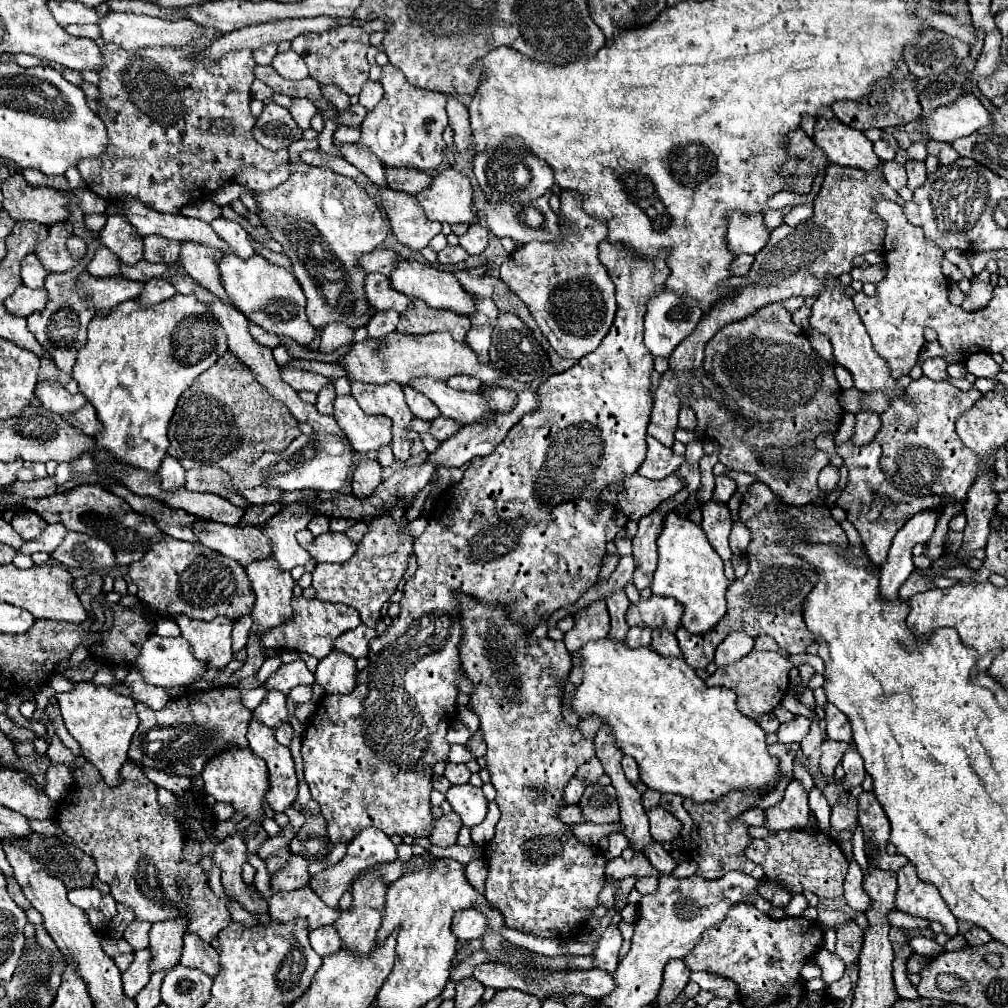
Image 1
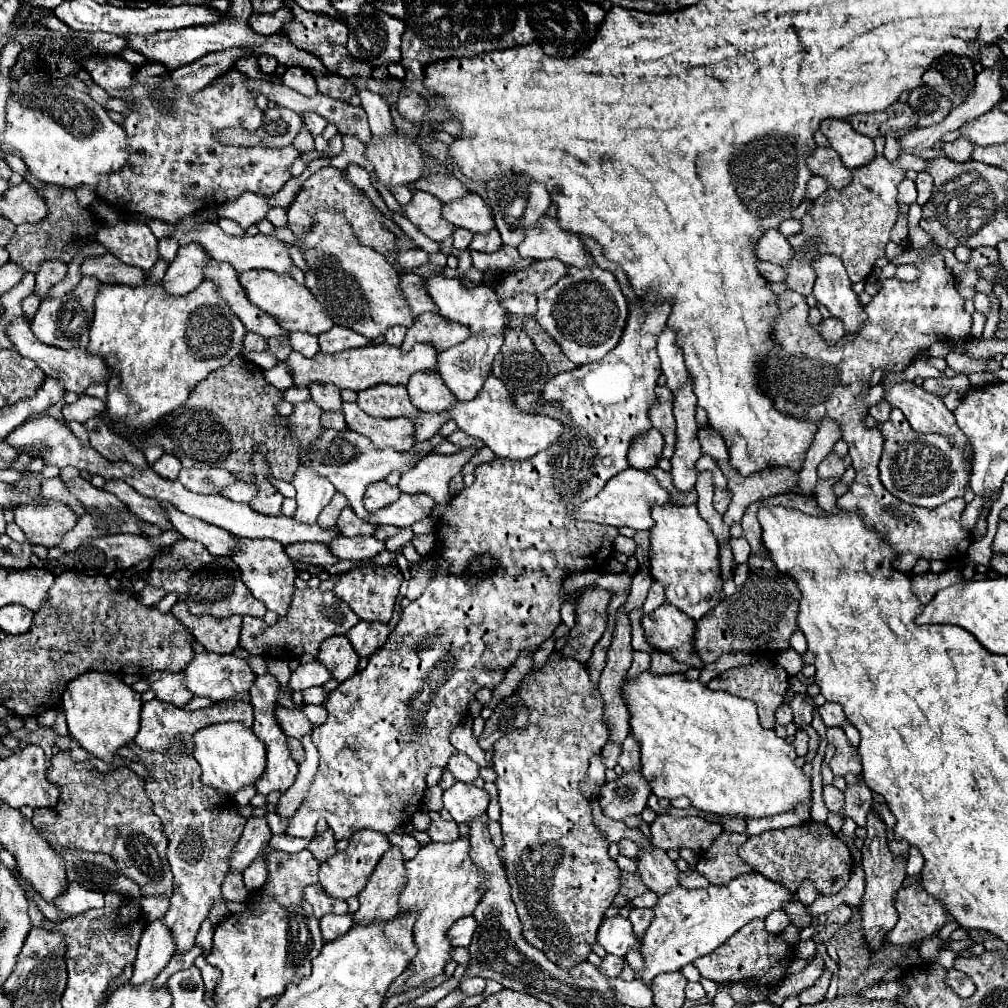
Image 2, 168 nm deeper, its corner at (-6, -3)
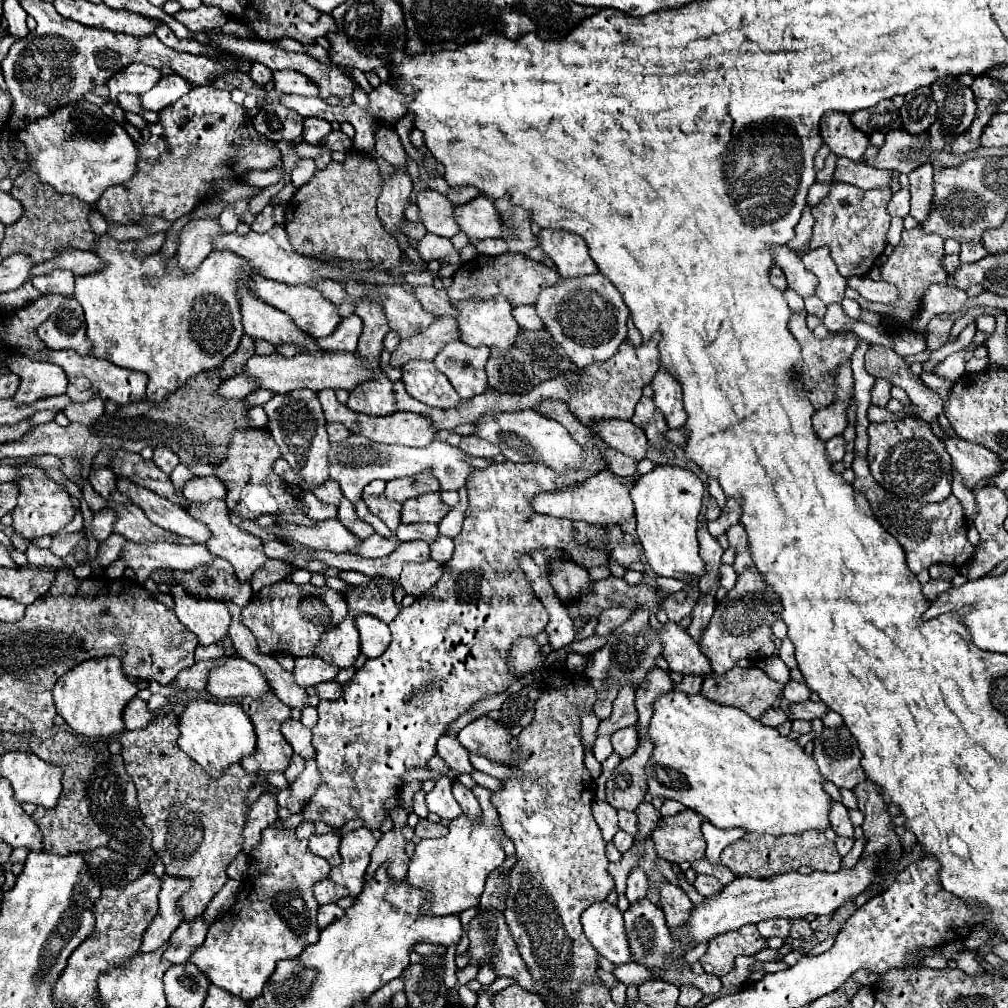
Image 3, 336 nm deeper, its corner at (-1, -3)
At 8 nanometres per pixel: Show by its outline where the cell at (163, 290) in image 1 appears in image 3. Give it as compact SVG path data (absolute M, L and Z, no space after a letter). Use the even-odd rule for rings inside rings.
M192 219L184 225L178 237L176 261L184 273L194 273L200 263L212 253L212 237L222 229L216 219Z

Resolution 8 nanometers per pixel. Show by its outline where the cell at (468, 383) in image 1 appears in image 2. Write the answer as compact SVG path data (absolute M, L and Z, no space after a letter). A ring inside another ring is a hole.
M467 337L463 343L449 347L447 351L441 351L437 357L439 373L443 375L443 381L447 387L455 393L459 401L471 401L475 395L479 395L485 379L491 375L491 363L493 357L499 353L499 347L503 345L503 337Z

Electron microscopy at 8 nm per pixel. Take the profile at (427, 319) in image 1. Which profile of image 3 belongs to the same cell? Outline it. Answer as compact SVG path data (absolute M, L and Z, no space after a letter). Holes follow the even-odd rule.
M436 317L430 327L422 329L422 333L400 339L398 349L394 349L394 353L390 357L390 365L402 367L404 363L408 363L412 359L432 361L448 341L458 337L458 333L460 333L460 329L458 329L454 317Z

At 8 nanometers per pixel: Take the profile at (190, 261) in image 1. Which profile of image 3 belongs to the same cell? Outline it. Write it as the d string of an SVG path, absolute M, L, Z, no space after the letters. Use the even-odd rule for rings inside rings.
M244 285L238 289L238 299L244 333L250 335L252 339L264 339L272 345L296 343L302 349L310 347L312 353L320 351L316 341L306 333L302 333L286 313L256 299Z

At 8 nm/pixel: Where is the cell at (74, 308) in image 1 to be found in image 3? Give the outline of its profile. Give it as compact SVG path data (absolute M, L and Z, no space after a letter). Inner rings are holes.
M70 295L64 297L58 311L50 315L38 329L40 341L48 349L74 349L80 355L90 353L90 343L86 339L86 321L80 303Z

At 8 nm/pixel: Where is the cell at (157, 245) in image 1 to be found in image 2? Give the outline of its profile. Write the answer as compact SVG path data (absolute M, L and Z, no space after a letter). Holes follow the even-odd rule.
M165 237L163 241L159 241L159 255L161 255L161 259L173 261L173 259L175 259L175 253L177 253L177 249L179 249L179 243L177 243L177 239L173 241L171 237Z

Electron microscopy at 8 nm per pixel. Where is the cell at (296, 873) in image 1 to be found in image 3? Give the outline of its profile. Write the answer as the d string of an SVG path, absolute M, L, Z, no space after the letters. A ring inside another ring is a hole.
M268 827L262 833L260 845L250 851L250 877L242 881L242 891L232 905L220 919L216 919L206 933L206 941L196 949L190 961L208 975L208 979L218 985L220 989L240 997L242 1001L250 1003L254 997L262 995L264 985L270 981L272 973L276 971L276 963L282 959L296 959L308 945L318 941L318 927L316 927L316 911L318 903L312 895L312 885L326 879L330 865L310 853L308 841L300 841L294 837L294 831L278 831L276 827Z

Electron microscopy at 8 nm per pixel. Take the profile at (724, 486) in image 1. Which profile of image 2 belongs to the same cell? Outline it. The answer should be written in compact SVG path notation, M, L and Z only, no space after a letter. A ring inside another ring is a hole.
M715 489L715 509L717 509L721 515L727 511L729 499L731 499L731 493L729 493L729 491L721 491L721 489Z

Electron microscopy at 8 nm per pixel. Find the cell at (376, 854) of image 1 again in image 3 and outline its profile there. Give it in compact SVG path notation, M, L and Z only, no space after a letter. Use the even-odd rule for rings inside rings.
M360 827L342 837L340 857L342 863L330 869L330 881L342 885L352 897L358 897L364 889L364 873L370 863L370 853L376 847L376 839L370 829Z

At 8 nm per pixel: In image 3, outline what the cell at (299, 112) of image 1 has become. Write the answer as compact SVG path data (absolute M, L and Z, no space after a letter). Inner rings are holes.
M306 117L304 119L304 133L302 133L302 137L308 143L318 143L318 141L326 139L330 131L332 131L332 127L330 127L328 121L322 121L318 117Z

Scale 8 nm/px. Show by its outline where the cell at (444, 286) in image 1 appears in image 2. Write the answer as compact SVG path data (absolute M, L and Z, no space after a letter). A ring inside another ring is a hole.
M433 275L425 281L427 291L431 293L435 305L439 307L439 315L457 321L465 327L469 327L471 335L479 333L489 333L489 335L499 335L507 329L507 311L501 307L499 299L495 297L495 291L491 285L475 285L475 287L465 287L459 279L449 279L443 275Z

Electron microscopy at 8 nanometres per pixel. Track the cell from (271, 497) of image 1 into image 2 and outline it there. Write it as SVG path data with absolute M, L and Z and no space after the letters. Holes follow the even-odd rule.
M235 481L235 483L227 485L225 489L221 489L219 495L227 497L227 499L231 499L231 501L249 503L251 497L255 497L255 485L253 485L253 483L245 483L245 481Z

